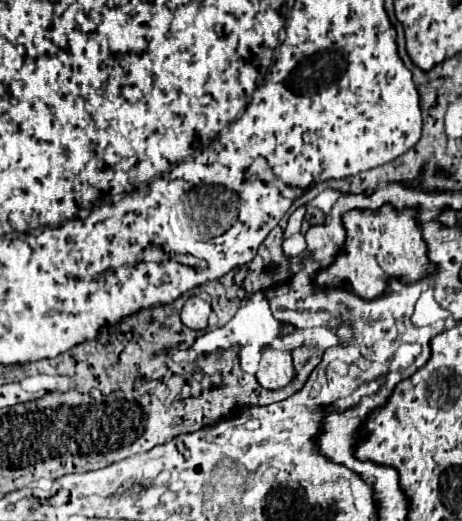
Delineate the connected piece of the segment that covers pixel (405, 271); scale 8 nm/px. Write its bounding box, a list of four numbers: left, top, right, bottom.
[314,204,436,300]

